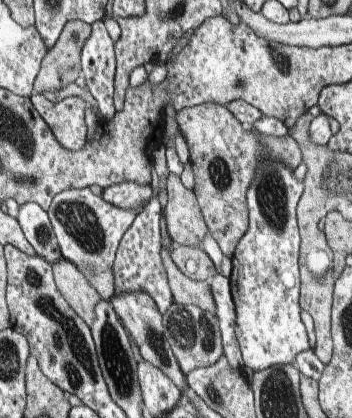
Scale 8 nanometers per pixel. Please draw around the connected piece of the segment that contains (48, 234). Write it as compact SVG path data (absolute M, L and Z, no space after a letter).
M36 203L20 205L16 219L39 256L50 263L57 263L63 258L48 212L41 209L40 205Z

